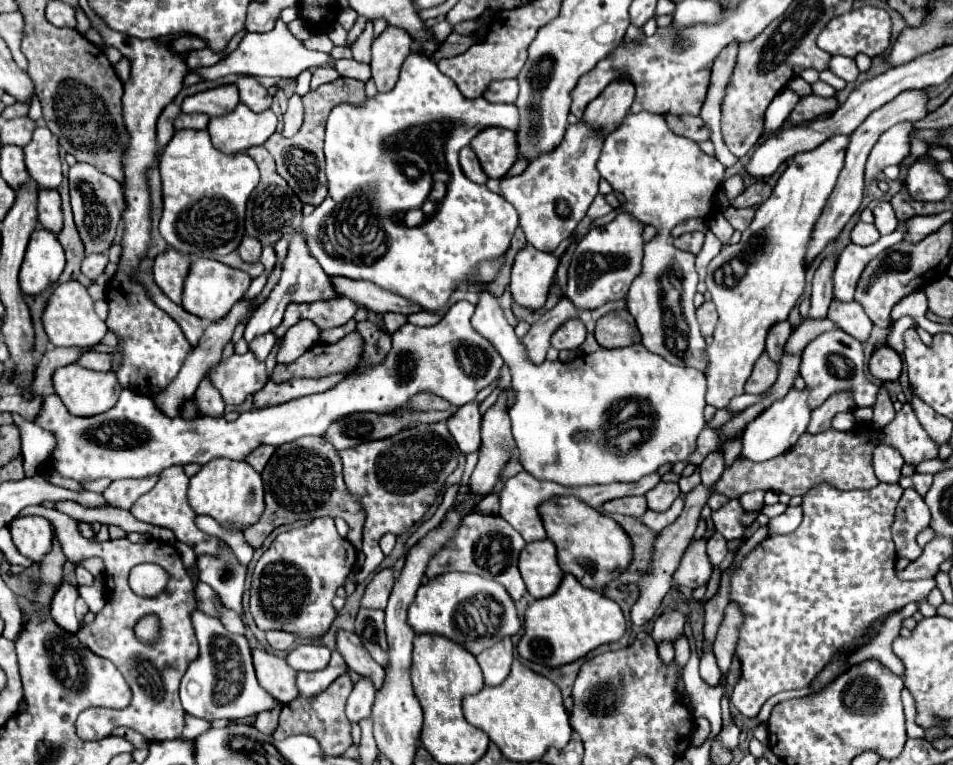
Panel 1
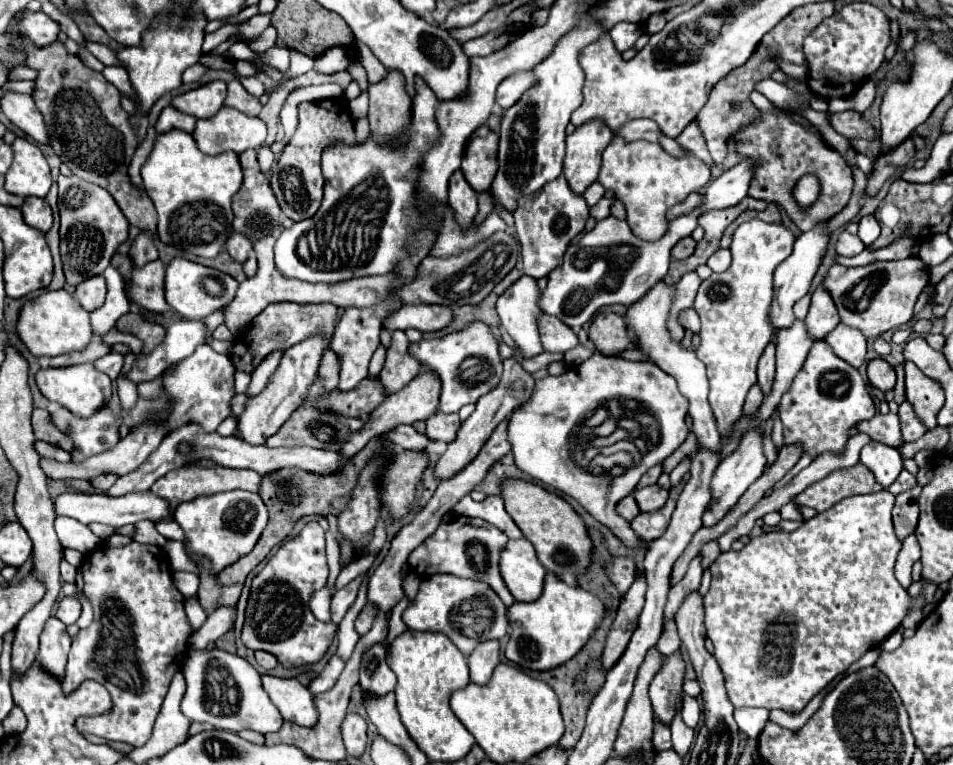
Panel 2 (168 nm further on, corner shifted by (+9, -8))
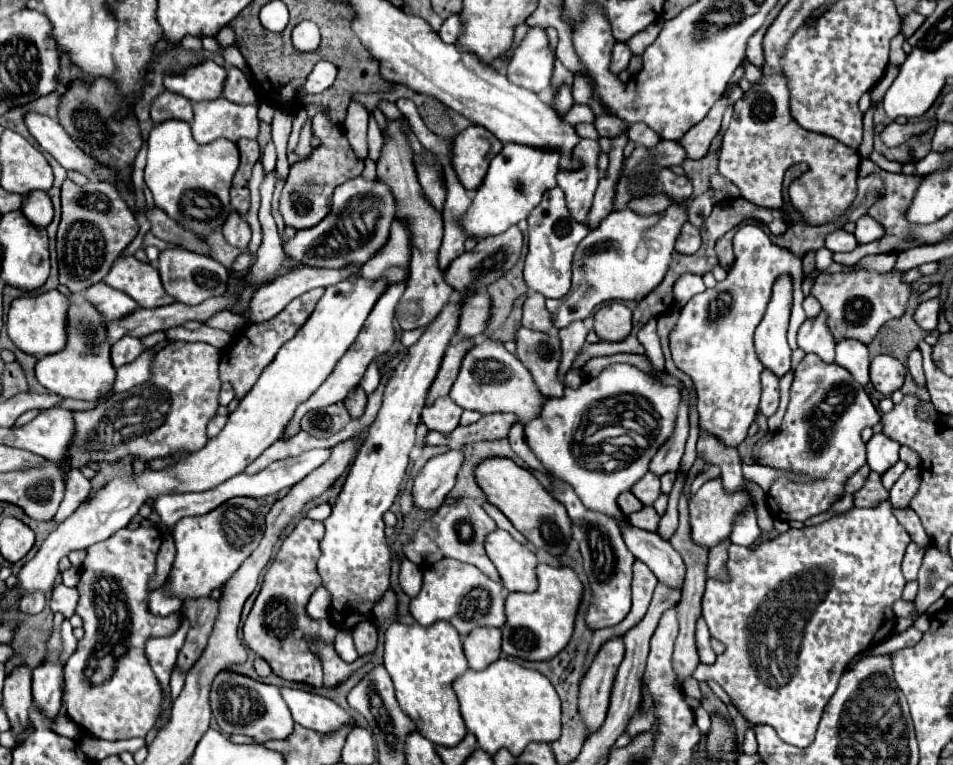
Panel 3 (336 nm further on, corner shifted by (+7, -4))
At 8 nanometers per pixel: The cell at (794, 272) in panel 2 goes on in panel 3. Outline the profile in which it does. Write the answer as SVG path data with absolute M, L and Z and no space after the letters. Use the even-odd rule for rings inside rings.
M789 273L779 275L775 279L771 301L769 301L767 311L755 331L755 349L761 355L761 363L763 363L763 367L777 373L777 377L783 377L791 367L791 353L793 351L787 343L787 327L789 327L789 317L791 317L791 307L793 307L793 283L795 283L795 279Z

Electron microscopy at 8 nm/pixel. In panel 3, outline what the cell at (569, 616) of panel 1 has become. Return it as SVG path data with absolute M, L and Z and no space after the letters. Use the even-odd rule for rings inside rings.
M537 567L539 589L535 593L509 593L505 601L507 625L503 627L503 653L529 661L547 661L561 653L573 637L577 611L583 599L583 583L569 567Z

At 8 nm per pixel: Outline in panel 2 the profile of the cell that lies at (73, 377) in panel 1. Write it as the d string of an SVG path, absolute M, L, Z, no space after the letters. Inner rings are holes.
M93 363L39 369L39 373L35 375L35 381L37 381L39 391L49 401L61 403L63 407L67 407L71 413L75 413L79 417L89 417L95 409L99 409L107 401L105 389L109 389L109 399L111 399L111 379L105 373L99 373Z

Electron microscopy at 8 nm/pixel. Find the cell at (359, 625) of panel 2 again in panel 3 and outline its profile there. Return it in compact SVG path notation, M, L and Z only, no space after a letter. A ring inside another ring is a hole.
M361 621L353 629L353 641L355 641L355 649L357 649L359 657L375 651L375 647L377 647L377 629L375 629L373 621Z

